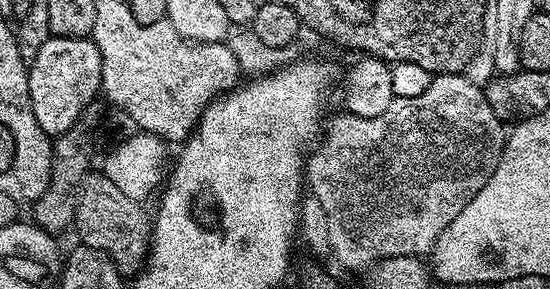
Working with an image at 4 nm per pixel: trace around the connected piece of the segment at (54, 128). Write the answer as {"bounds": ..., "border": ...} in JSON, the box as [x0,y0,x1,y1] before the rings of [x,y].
{"bounds":[28,36,102,138],"border":[[[50,36],[28,65],[28,70],[31,110],[35,110],[39,126],[43,126],[45,133],[54,138],[72,128],[85,113],[86,106],[98,99],[97,92],[102,91],[101,55],[97,43],[91,38],[80,40]]]}

